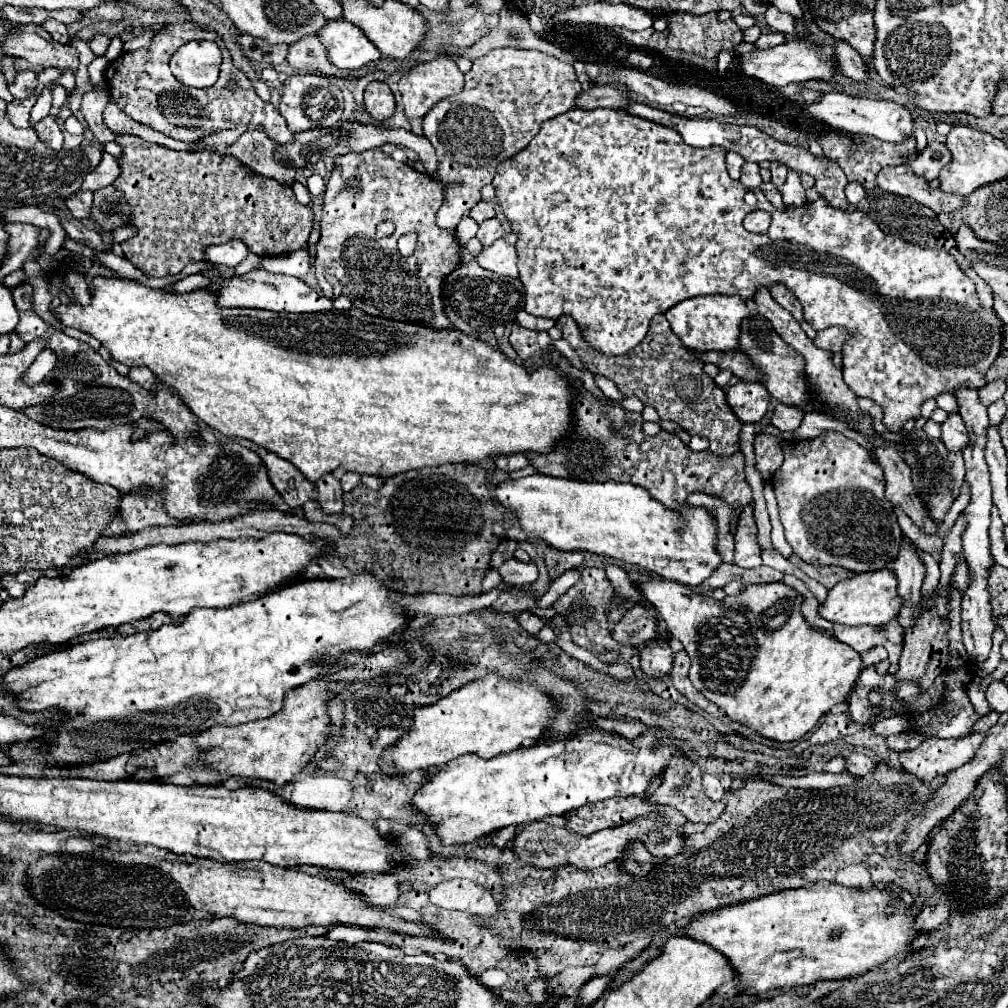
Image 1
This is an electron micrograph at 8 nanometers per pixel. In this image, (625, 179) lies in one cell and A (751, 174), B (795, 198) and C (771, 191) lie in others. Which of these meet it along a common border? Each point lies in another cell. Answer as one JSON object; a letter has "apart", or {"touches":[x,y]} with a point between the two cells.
{"A":{"touches":[743,184]},"B":{"touches":[794,207]},"C":{"touches":[769,200]}}

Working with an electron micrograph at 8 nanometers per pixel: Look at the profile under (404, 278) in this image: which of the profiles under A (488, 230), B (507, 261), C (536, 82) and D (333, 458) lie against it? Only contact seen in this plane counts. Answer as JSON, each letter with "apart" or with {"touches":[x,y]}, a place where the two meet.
{"A":"apart","B":{"touches":[459,254]},"C":{"touches":[440,205]},"D":{"touches":[401,320]}}

